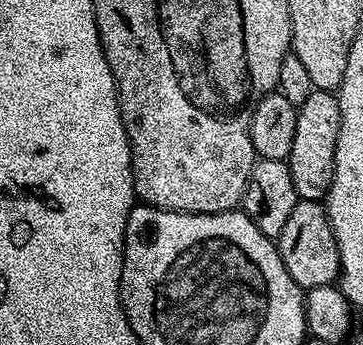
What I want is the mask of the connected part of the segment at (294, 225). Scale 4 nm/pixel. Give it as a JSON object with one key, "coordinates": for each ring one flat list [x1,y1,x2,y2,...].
{"coordinates":[[299,199,276,243,285,269,303,290,334,284,339,279,339,250,326,207,321,201]]}

